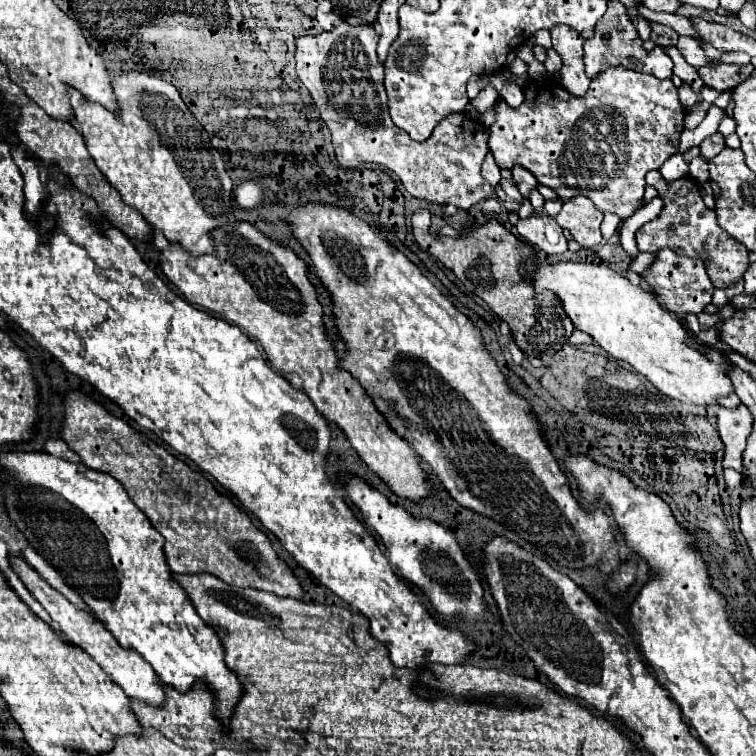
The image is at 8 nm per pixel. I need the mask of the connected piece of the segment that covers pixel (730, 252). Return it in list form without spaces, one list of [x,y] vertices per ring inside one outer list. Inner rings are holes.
[[[650,171],[648,185],[652,185],[658,191],[658,197],[664,201],[664,207],[660,215],[654,221],[648,221],[636,231],[636,243],[640,251],[656,253],[664,247],[688,255],[688,257],[700,257],[706,255],[706,271],[714,283],[716,289],[728,289],[738,279],[742,279],[746,267],[748,267],[748,249],[742,243],[736,243],[728,233],[720,231],[720,225],[716,223],[716,211],[708,209],[702,201],[700,189],[696,187],[696,181],[692,177],[682,177],[676,181],[666,181],[660,171]]]

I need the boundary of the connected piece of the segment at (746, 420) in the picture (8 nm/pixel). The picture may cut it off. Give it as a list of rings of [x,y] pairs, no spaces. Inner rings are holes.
[[[742,405],[738,411],[718,411],[718,433],[724,443],[724,459],[722,467],[730,467],[738,473],[744,471],[742,453],[748,441],[748,435],[752,433],[752,415]]]

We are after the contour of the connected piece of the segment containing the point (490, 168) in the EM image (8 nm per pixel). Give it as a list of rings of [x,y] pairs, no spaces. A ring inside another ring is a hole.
[[[488,153],[486,155],[486,159],[484,159],[484,163],[482,163],[482,177],[492,185],[492,187],[498,187],[500,185],[500,167],[494,163],[494,159],[492,159],[492,155]]]

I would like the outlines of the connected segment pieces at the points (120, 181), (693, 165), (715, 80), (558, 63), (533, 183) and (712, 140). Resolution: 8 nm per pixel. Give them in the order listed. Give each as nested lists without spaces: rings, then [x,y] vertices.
[[[126,71],[126,75],[112,77],[112,89],[118,101],[118,111],[108,111],[104,105],[84,99],[80,91],[68,91],[74,121],[84,135],[88,153],[92,155],[104,177],[120,191],[124,203],[140,211],[144,219],[152,227],[160,229],[168,241],[180,243],[192,255],[212,253],[214,247],[208,233],[214,227],[226,223],[228,207],[232,201],[232,181],[226,173],[222,153],[212,147],[210,137],[194,119],[186,103],[180,99],[178,89],[172,83],[164,81],[160,75]]]
[[[694,157],[692,161],[690,161],[690,175],[696,179],[696,181],[700,181],[700,183],[706,183],[710,177],[708,177],[708,163],[704,161],[704,159],[700,159],[700,157]]]
[[[708,61],[704,67],[698,69],[700,79],[716,89],[716,91],[728,91],[732,87],[736,87],[736,83],[742,83],[744,79],[750,77],[752,73],[752,65],[748,67],[740,67],[740,65],[728,65],[728,63],[718,63],[718,61]]]
[[[550,48],[547,51],[547,57],[544,62],[544,66],[549,73],[556,73],[562,68],[562,60],[560,55],[553,49]]]
[[[514,167],[512,177],[514,177],[514,181],[516,181],[516,185],[518,185],[518,189],[520,189],[520,193],[524,197],[530,195],[538,187],[538,181],[526,169],[522,169],[522,167]]]
[[[714,133],[714,135],[708,135],[708,137],[700,143],[700,155],[706,157],[706,159],[712,159],[712,157],[716,157],[724,147],[726,147],[724,135],[722,135],[722,133]]]

